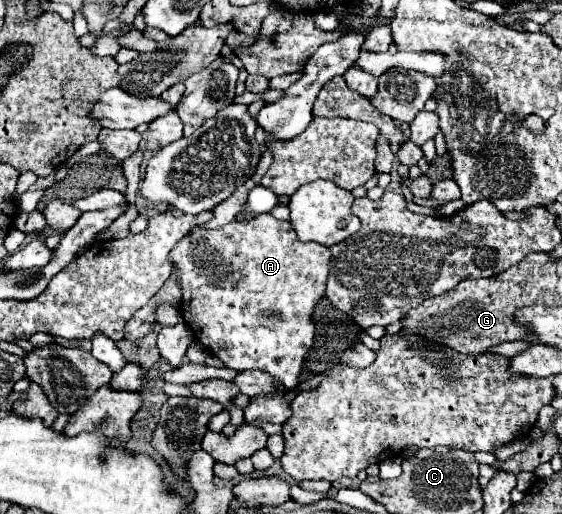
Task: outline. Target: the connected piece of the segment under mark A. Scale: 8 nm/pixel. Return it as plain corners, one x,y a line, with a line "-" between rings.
260,214
252,220
234,220
216,230
196,226
174,246
170,262
182,290
180,312
186,324
194,330
196,340
218,356
224,366
234,370
266,370
280,386
280,392
266,394
266,398
262,398
262,394
252,398
244,408
244,420
248,424
260,420
282,426
292,414
286,398
300,384
302,362
314,342
316,326
312,310
326,292
330,248
316,242
300,242
290,222
276,220
272,214

